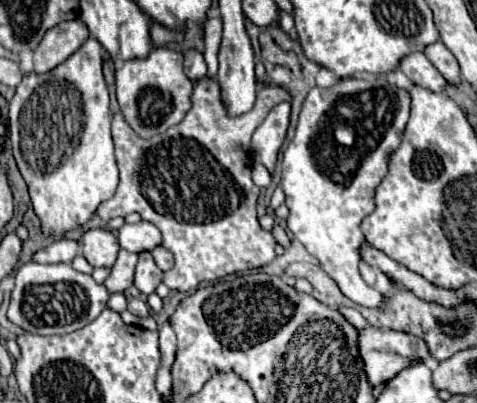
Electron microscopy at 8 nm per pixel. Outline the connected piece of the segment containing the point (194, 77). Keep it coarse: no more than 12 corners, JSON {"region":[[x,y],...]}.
{"region":[[185,51],[185,73],[191,81],[207,75],[201,51]]}

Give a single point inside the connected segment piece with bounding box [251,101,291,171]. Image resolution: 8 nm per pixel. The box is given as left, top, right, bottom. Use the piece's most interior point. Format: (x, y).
(269, 136)

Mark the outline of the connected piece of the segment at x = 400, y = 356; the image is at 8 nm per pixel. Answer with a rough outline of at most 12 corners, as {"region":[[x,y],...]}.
{"region":[[401,331],[359,333],[373,387],[429,357],[425,343]]}

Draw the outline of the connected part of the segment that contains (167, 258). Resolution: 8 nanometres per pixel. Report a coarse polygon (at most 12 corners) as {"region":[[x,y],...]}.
{"region":[[157,245],[151,251],[159,269],[173,267],[173,255],[165,247]]}

